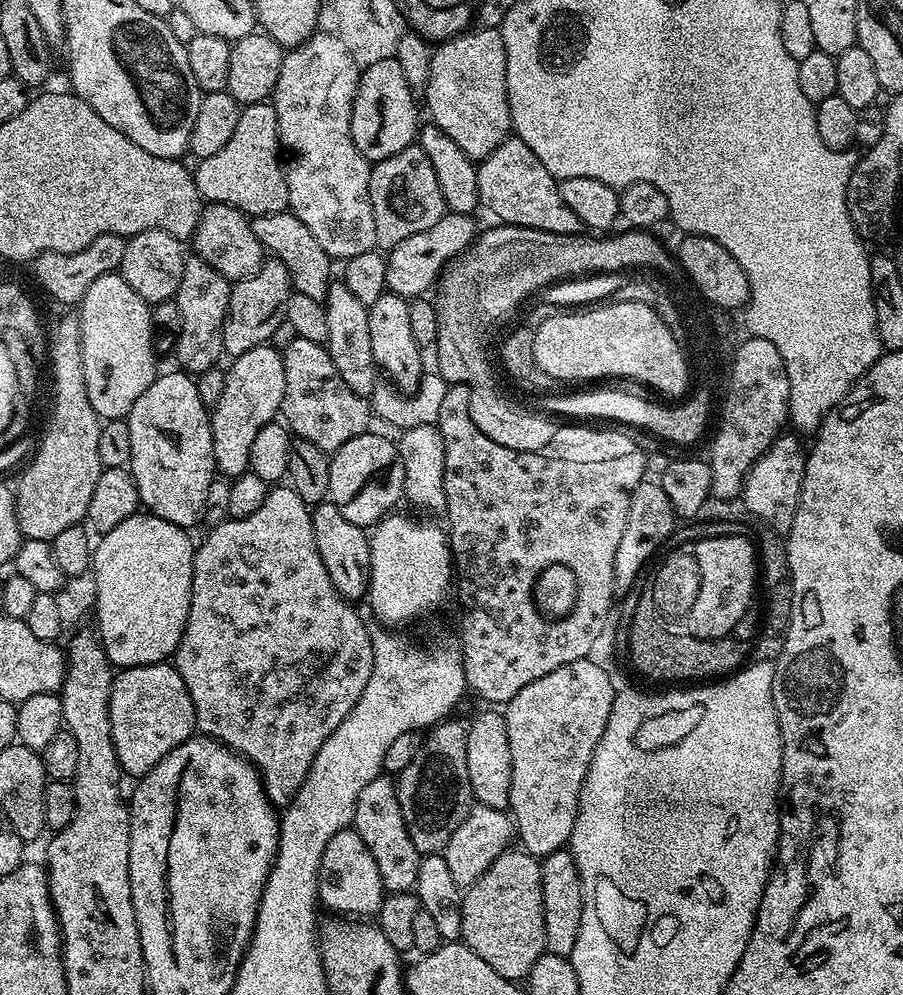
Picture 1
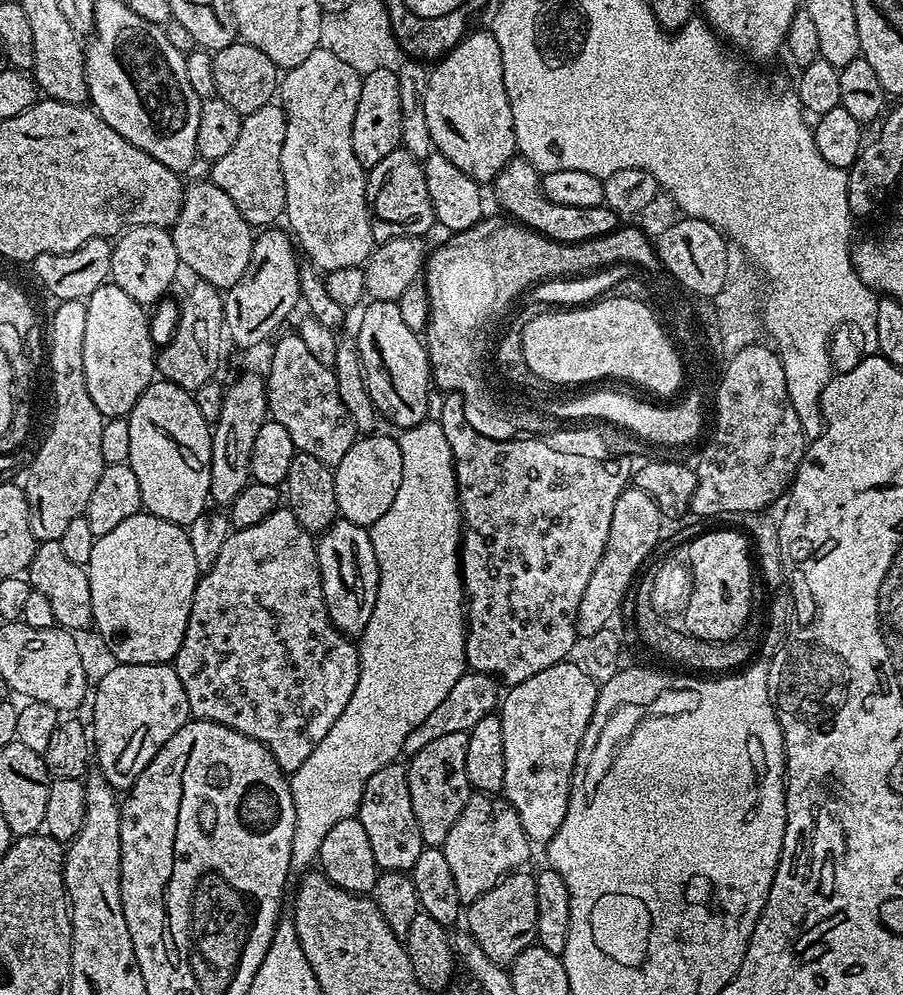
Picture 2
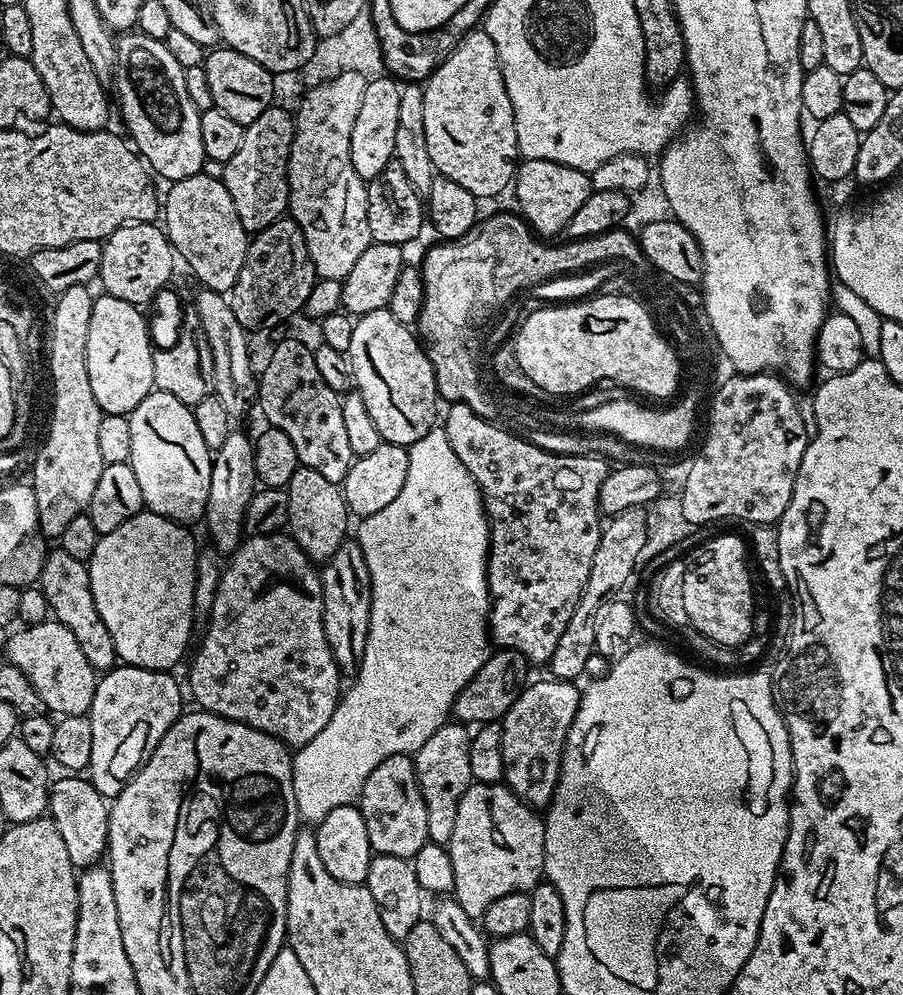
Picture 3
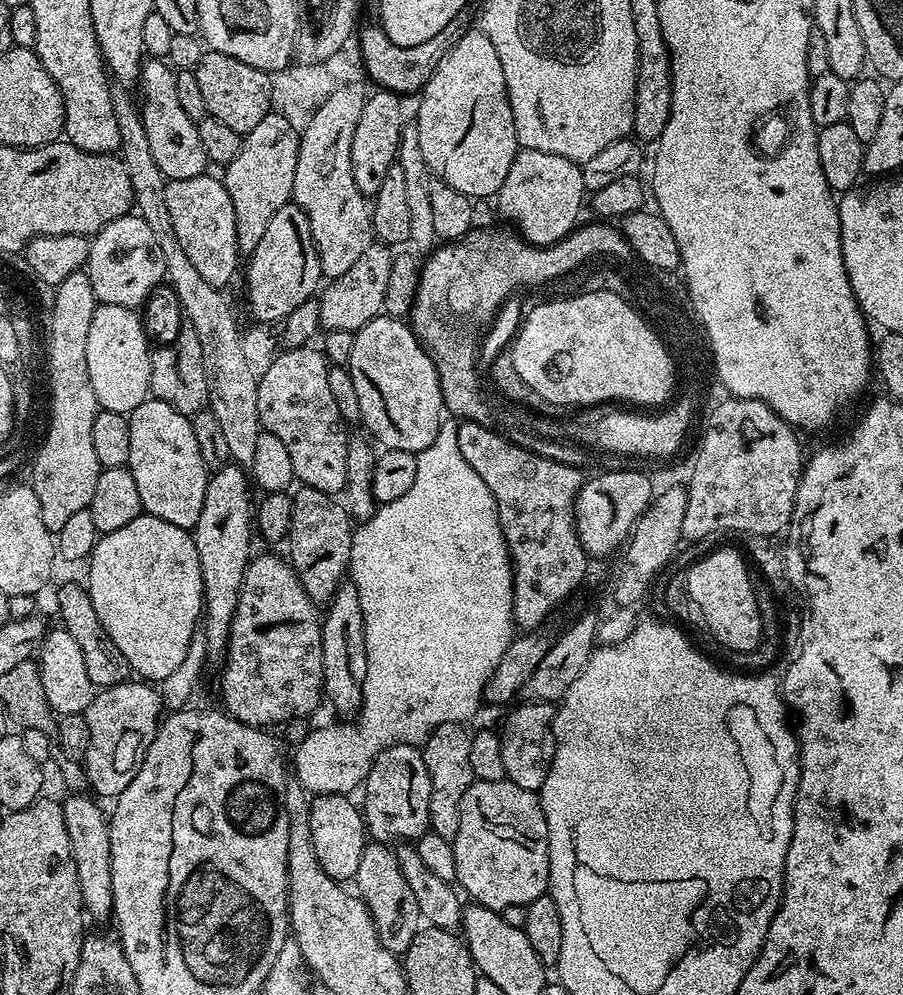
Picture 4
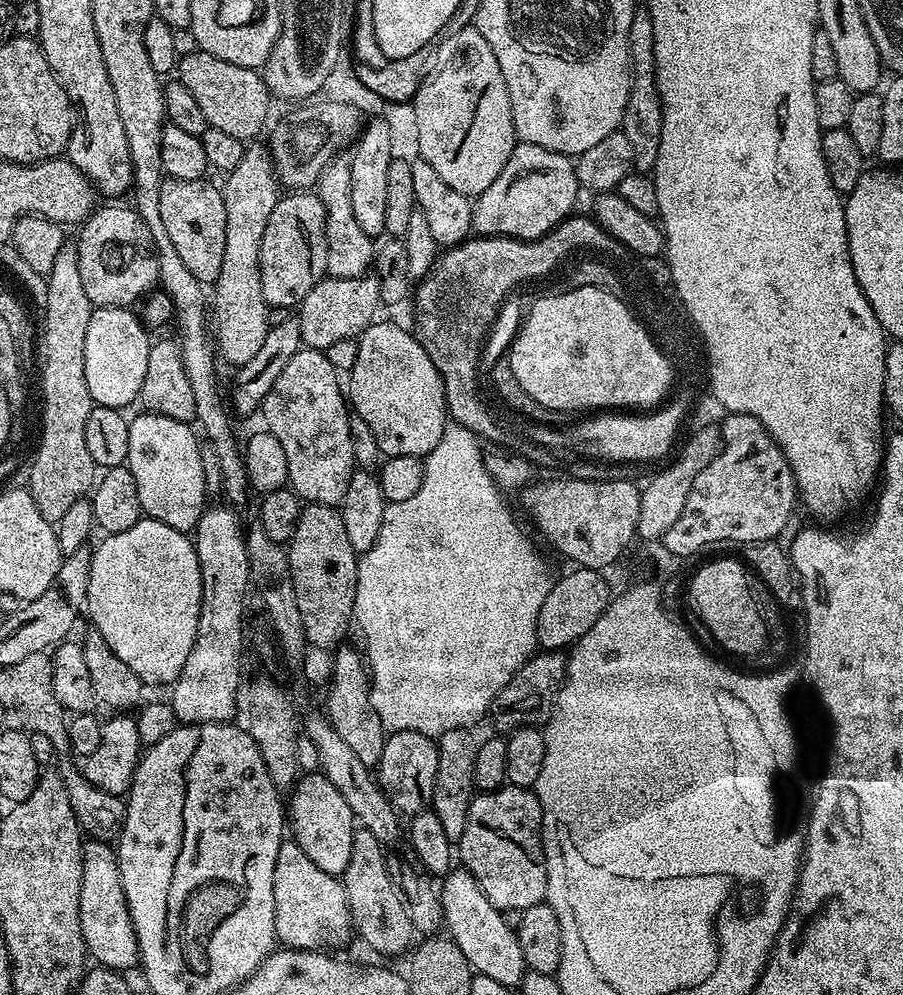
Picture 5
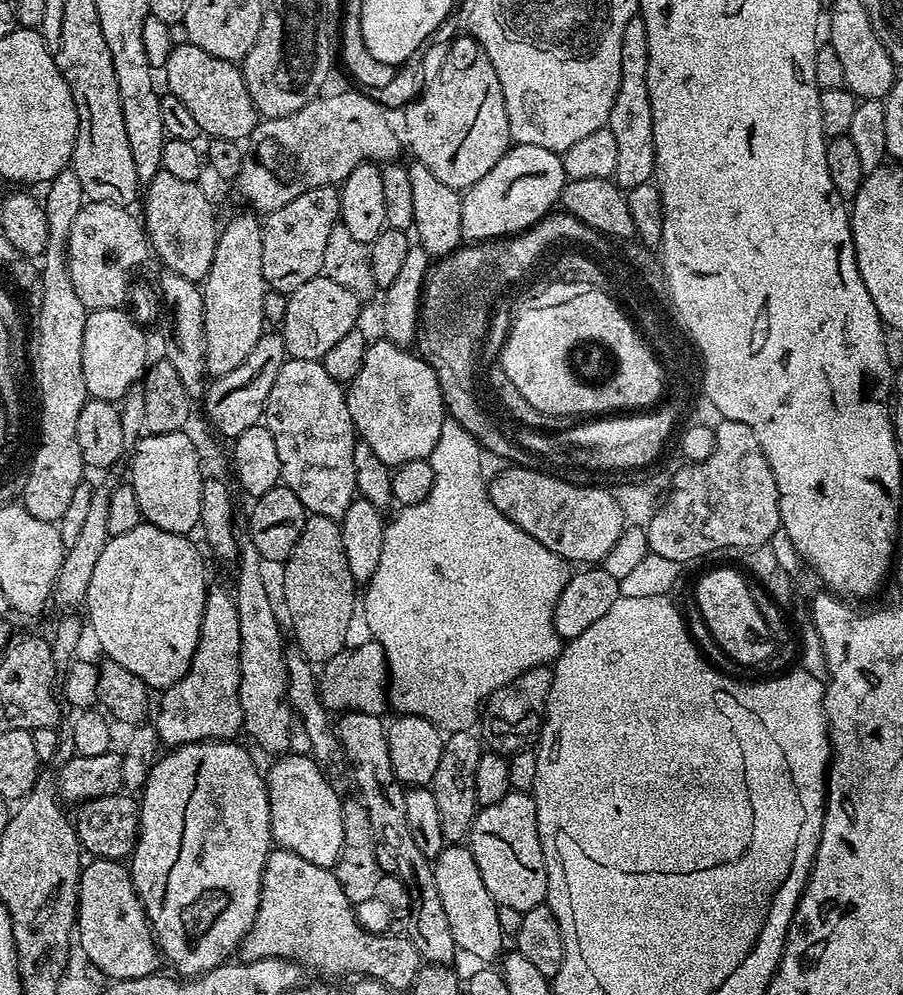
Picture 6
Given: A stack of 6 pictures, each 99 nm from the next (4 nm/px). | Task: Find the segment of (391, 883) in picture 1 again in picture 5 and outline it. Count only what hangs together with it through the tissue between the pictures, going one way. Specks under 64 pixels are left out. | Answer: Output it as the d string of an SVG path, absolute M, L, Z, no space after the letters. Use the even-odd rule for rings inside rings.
M414 730L393 732L385 739L382 746L382 758L374 775L381 792L391 802L397 813L411 818L431 805L434 782L438 774L439 753L437 741L433 737L418 734Z

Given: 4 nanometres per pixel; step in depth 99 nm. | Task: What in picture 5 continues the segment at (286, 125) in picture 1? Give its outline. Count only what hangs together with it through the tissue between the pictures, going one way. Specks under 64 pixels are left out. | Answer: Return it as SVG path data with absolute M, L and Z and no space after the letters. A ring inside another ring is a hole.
M337 155L329 161L327 168L315 183L314 191L326 210L327 275L338 278L358 278L373 267L374 240L366 234L366 230L362 230L362 226L358 226L358 218L354 218L354 209L350 206L349 157L342 155Z

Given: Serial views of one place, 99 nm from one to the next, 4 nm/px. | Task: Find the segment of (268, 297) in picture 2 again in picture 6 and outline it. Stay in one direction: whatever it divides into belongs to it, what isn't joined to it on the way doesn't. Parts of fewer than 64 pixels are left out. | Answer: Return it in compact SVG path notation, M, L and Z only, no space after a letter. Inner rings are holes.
M333 185L306 190L281 209L267 213L262 227L262 274L271 291L290 293L321 275L330 230L340 219L340 194Z

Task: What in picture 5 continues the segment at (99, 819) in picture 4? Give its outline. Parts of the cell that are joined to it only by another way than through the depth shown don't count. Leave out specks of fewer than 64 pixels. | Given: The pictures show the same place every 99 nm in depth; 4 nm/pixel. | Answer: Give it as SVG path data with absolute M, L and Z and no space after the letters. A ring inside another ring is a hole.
M88 840L83 845L82 894L80 895L80 921L82 938L87 955L92 956L101 968L125 970L136 968L140 951L138 938L130 918L126 894L122 890L120 864L116 860L116 849L103 840Z

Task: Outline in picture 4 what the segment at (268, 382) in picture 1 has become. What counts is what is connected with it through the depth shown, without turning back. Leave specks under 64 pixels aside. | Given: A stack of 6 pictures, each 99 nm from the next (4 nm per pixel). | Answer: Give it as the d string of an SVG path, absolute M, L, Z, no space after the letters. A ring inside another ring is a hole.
M233 462L215 469L209 475L206 498L202 502L202 514L198 514L194 529L204 587L202 629L209 653L212 654L223 653L228 643L228 631L232 625L240 587L248 569L248 561L254 555L254 500L248 497L248 484L250 488L245 469Z

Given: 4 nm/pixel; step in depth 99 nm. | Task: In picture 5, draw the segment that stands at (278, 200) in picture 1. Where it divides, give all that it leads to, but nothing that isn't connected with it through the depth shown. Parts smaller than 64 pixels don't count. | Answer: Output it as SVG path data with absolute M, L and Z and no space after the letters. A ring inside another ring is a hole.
M260 142L245 147L242 162L227 173L225 180L228 181L222 184L222 191L226 206L226 250L222 253L222 270L218 270L214 285L216 296L214 292L210 316L214 321L214 342L219 355L224 355L233 366L239 366L250 362L250 358L262 350L262 342L266 342L270 327L269 306L262 298L260 251L266 222L270 222L270 214L282 192L278 187L272 153Z

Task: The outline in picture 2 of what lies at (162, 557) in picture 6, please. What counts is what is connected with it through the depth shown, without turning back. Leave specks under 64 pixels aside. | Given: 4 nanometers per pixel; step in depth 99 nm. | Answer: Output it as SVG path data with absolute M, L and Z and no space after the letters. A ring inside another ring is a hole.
M143 510L135 512L126 522L121 522L110 534L102 534L94 542L94 550L90 554L90 562L86 565L88 569L88 581L90 582L90 602L92 603L92 623L95 631L100 631L102 639L108 643L112 651L112 660L121 664L167 664L175 661L178 650L182 646L182 638L186 634L186 622L190 618L192 599L196 589L196 581L200 579L200 572L194 560L193 547L190 546L190 538L187 531L179 524L171 524L157 516Z

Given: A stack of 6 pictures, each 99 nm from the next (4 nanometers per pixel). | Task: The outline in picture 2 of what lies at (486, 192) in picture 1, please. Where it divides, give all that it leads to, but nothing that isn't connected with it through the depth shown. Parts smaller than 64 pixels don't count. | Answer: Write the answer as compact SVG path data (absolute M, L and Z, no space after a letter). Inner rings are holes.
M513 158L497 174L494 187L496 187L497 202L508 211L505 213L511 219L563 244L581 244L590 238L610 234L618 227L616 212L604 204L593 208L575 208L574 206L556 204L550 198L546 198L543 187L538 183L536 167L523 158Z

